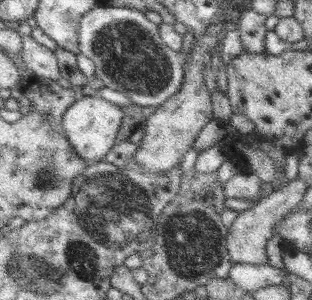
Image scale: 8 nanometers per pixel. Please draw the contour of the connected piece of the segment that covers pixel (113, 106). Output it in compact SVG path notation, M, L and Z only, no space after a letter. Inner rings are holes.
M97 95L81 97L65 115L65 134L76 146L76 150L81 157L94 163L105 161L119 142L125 115L127 115L125 109L115 102L99 98Z

